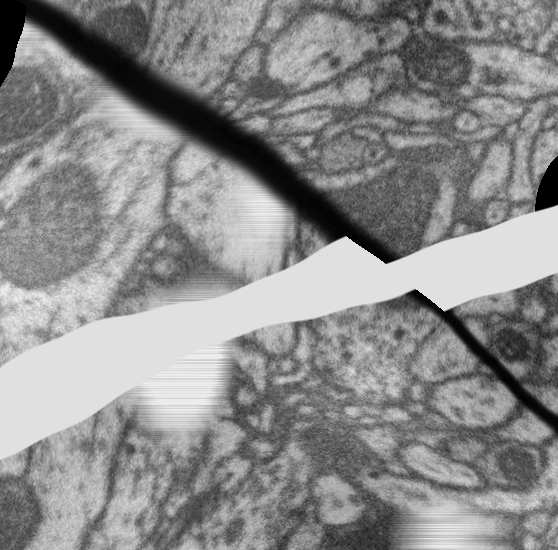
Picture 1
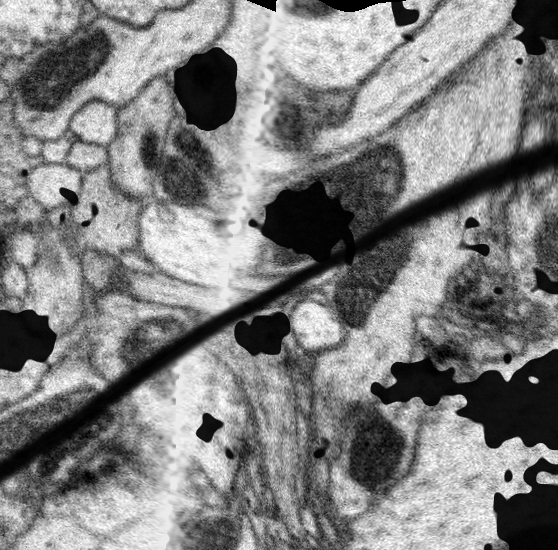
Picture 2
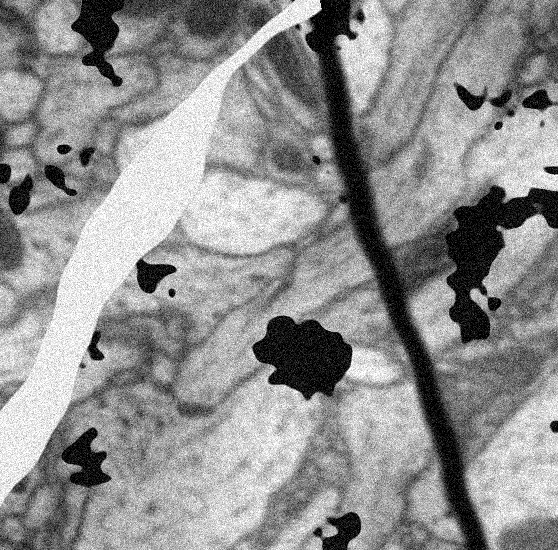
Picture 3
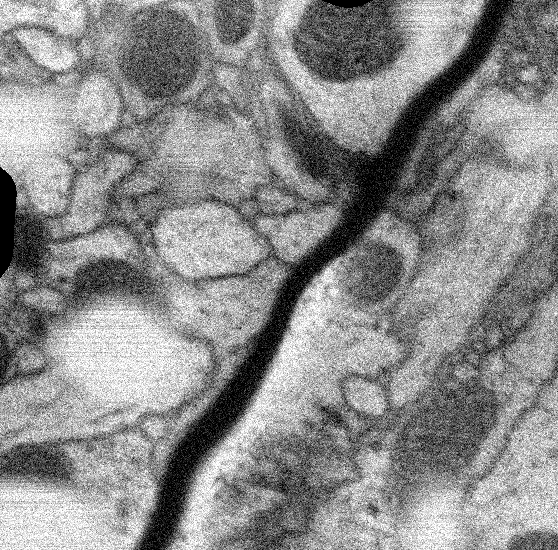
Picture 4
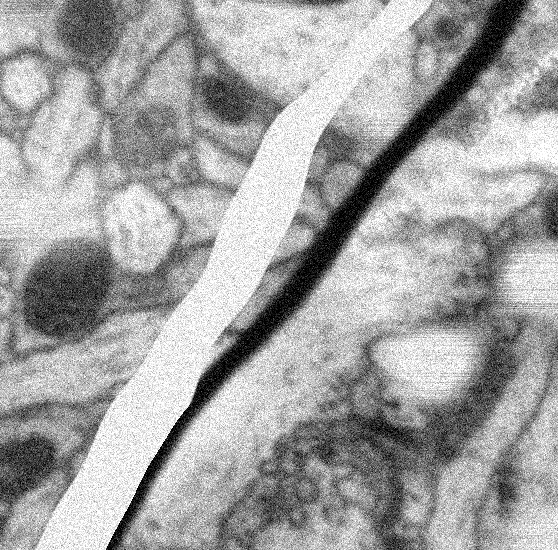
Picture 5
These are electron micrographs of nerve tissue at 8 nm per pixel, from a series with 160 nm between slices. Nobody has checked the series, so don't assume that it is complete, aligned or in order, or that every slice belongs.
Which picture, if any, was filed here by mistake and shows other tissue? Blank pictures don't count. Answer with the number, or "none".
1

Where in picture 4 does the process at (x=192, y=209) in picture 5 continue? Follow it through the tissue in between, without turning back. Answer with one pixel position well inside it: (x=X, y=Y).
(x=303, y=238)

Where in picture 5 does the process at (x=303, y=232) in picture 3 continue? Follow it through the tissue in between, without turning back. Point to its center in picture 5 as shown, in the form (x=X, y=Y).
(x=138, y=225)

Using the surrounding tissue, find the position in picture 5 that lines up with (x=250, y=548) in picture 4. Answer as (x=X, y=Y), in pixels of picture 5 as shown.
(x=321, y=513)

